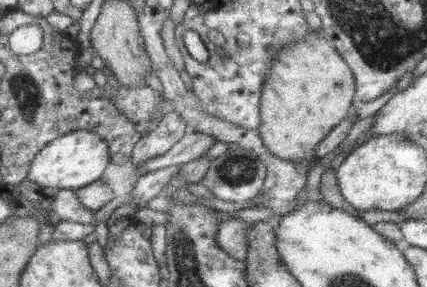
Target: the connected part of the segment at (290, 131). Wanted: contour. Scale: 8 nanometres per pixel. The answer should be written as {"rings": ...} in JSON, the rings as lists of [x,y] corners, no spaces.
{"rings":[[[321,32],[310,33],[296,43],[290,43],[274,57],[272,70],[268,71],[268,79],[264,85],[263,119],[259,130],[268,151],[289,162],[317,161],[315,149],[322,140],[326,139],[332,128],[348,118],[355,95],[356,81],[352,69]]]}

